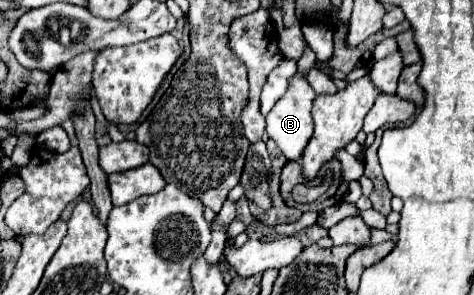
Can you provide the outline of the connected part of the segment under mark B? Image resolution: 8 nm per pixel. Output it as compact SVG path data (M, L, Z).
M308 48L304 52L304 56L296 64L298 64L298 68L296 68L296 74L290 78L288 90L276 102L276 106L270 110L270 114L266 118L266 132L268 132L268 136L276 140L276 144L280 146L280 150L284 152L284 156L288 160L298 160L300 158L300 150L304 150L308 138L312 136L312 114L310 114L310 110L312 110L312 102L316 98L312 86L306 80L306 72L316 66L316 54Z

